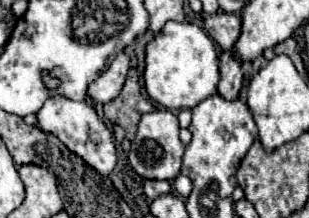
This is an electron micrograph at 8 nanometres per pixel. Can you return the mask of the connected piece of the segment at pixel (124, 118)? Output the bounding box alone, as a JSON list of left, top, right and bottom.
[104,69,158,141]

